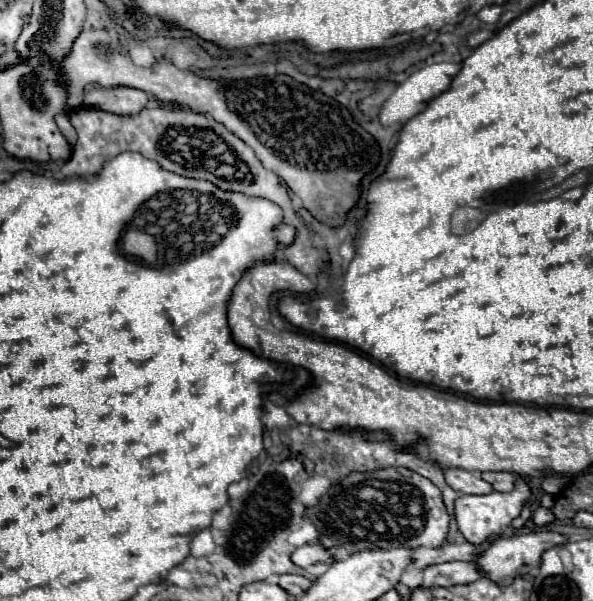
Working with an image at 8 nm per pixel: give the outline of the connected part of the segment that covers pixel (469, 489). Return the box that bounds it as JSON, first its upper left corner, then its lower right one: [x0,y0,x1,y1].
[444,468,494,494]

